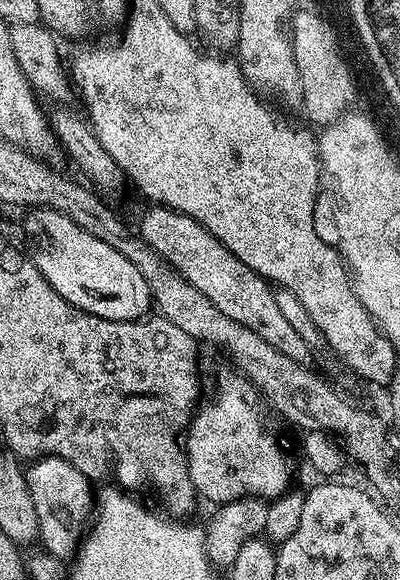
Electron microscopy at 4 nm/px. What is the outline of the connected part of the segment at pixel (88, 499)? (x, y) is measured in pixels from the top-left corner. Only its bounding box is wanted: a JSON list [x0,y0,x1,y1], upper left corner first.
[24,455,96,561]

